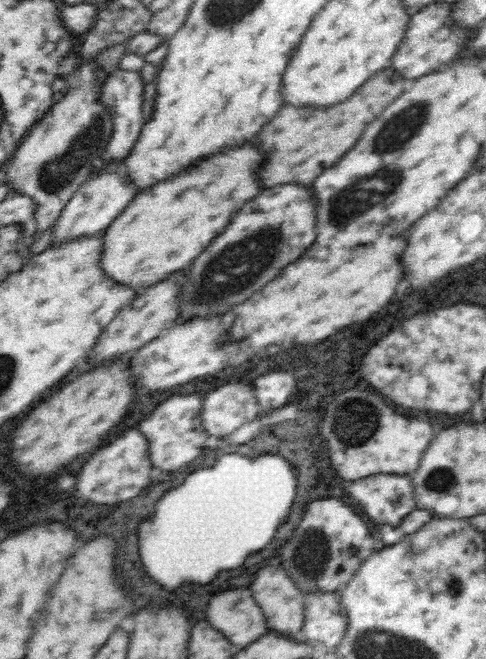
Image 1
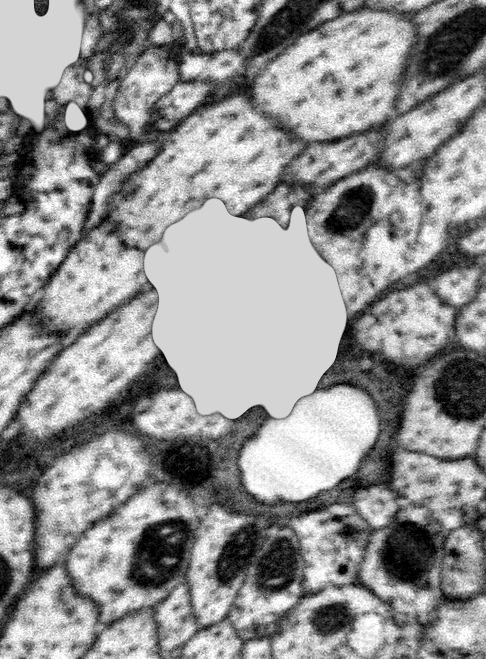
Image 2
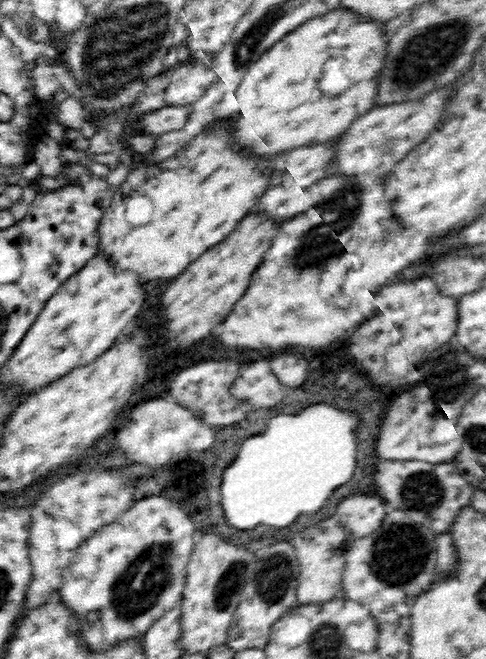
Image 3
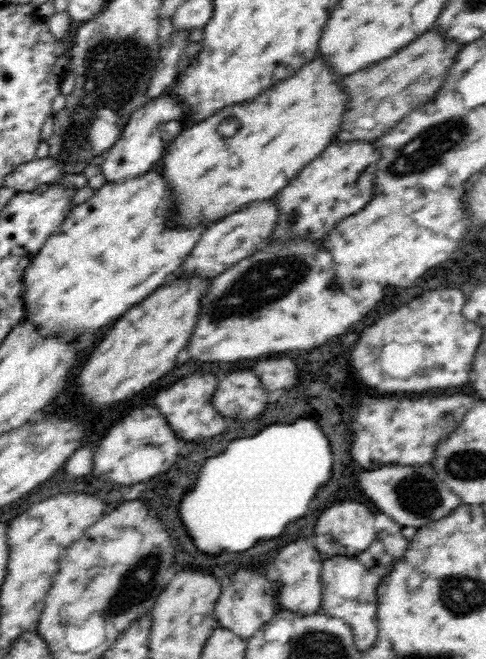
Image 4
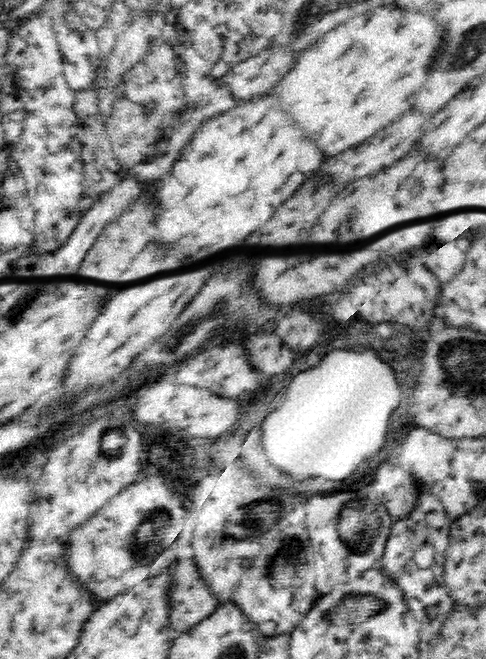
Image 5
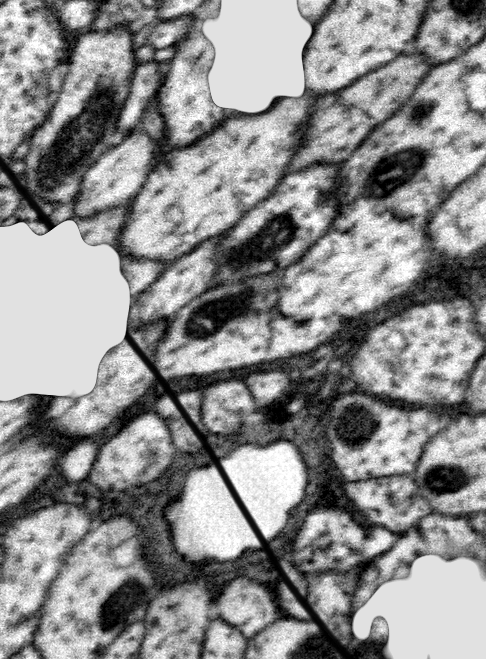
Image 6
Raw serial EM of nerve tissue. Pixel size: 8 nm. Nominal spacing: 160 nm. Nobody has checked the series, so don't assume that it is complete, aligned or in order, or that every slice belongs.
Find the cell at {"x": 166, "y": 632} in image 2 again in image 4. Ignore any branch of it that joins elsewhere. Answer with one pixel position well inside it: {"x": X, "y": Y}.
{"x": 133, "y": 647}

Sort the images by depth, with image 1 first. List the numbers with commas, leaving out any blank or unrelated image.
1, 6, 4, 3, 2, 5

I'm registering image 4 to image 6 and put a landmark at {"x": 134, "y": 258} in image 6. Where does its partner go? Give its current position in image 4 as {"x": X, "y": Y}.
{"x": 141, "y": 253}

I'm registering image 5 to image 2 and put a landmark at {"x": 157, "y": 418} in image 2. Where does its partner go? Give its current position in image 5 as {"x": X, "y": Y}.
{"x": 141, "y": 419}

